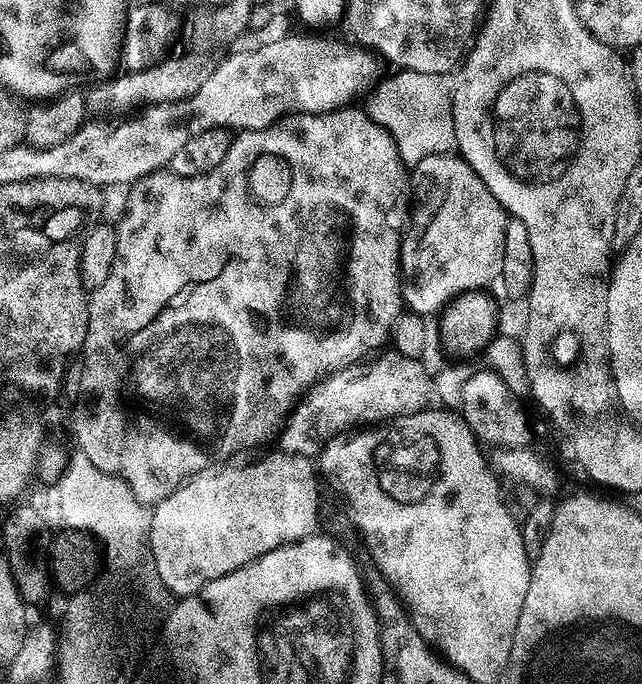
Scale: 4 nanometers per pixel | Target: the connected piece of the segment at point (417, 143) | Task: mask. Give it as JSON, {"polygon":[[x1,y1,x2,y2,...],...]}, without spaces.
{"polygon":[[421,72,395,73,396,78,381,83,372,95,367,97,368,117,382,126,396,143,400,161,406,166,422,162,422,158,451,153,456,146,452,97,440,83,441,77]]}

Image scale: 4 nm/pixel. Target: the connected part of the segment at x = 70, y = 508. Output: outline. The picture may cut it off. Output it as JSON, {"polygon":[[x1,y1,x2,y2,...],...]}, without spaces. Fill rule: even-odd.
{"polygon":[[76,450,67,457,65,469,54,485,40,486,30,499,23,503,27,513,32,514,42,532,59,530,77,530,89,532,99,542,104,556,112,556,114,562,122,568,132,568,134,564,142,564,146,558,146,537,150,536,150,523,153,522,152,508,140,504,133,492,117,476,108,476,98,471,90,458]]}

